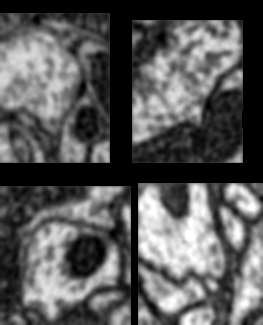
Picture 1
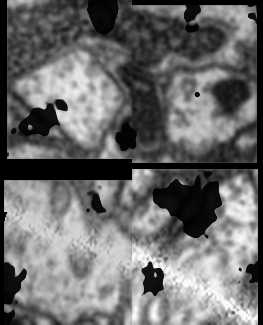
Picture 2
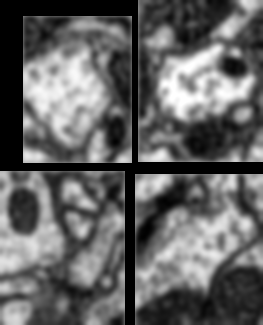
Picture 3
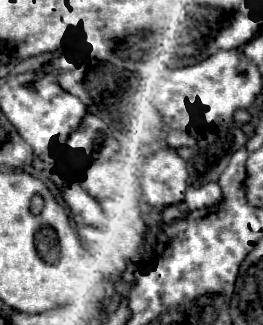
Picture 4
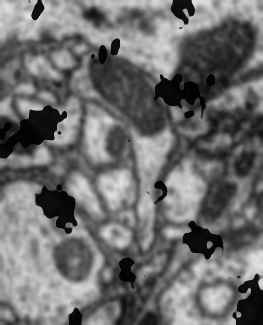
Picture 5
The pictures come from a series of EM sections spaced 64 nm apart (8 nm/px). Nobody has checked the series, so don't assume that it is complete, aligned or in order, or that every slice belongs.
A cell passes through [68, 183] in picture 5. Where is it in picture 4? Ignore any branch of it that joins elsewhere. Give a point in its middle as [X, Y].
[85, 210]

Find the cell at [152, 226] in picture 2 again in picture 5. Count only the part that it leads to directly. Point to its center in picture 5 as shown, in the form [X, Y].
[182, 189]

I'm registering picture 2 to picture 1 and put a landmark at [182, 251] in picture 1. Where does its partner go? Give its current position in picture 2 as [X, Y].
[76, 293]

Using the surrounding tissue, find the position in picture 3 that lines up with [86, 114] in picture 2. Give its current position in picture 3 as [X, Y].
[76, 114]

